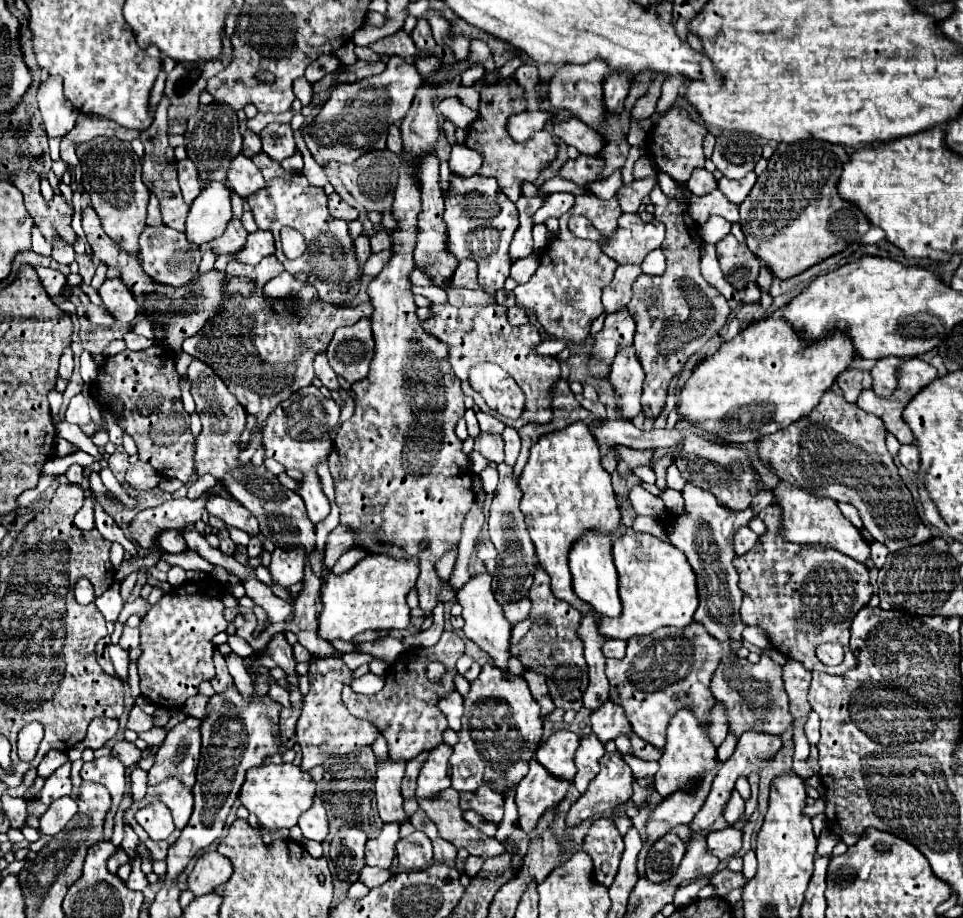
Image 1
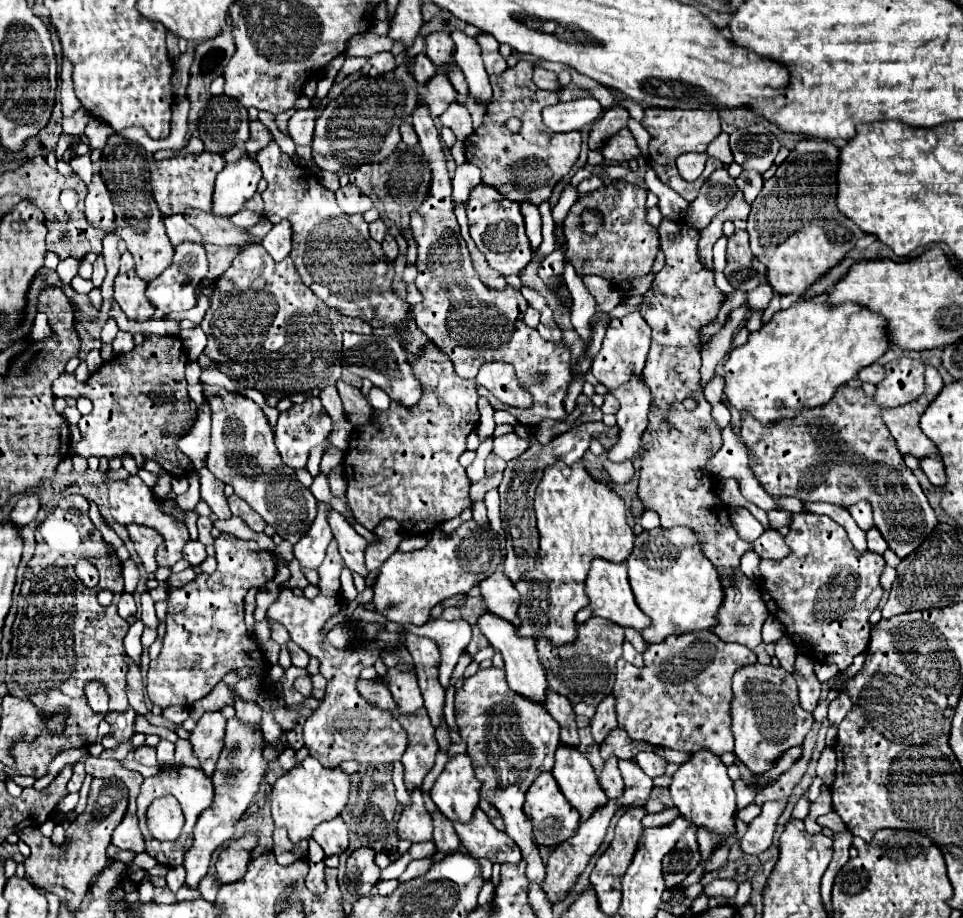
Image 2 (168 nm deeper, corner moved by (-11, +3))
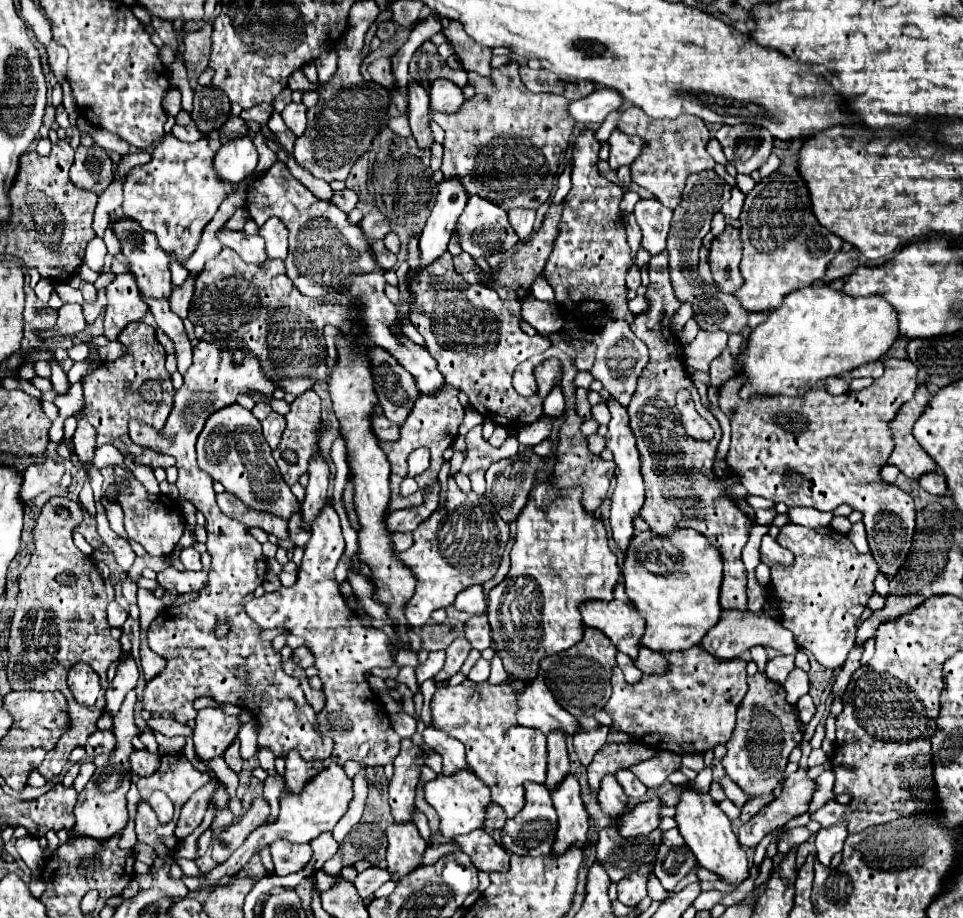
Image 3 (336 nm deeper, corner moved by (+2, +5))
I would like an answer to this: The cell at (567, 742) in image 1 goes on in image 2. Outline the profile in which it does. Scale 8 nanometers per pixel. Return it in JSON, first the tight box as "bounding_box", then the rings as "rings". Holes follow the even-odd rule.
{"bounding_box":[552,745,608,821],"rings":[[[560,745],[556,751],[552,775],[564,797],[580,813],[580,821],[586,821],[596,809],[608,803],[608,797],[600,789],[592,765],[578,749],[564,749]]]}

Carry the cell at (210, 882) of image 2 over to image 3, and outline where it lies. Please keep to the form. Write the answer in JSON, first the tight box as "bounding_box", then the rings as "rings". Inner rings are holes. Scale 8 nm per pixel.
{"bounding_box":[175,763,353,889],"rings":[[[331,763],[327,769],[323,769],[319,775],[315,775],[315,779],[311,779],[311,783],[307,783],[307,787],[303,787],[303,791],[299,795],[283,789],[281,799],[279,799],[279,817],[273,823],[265,823],[265,825],[257,827],[249,835],[249,839],[245,839],[245,843],[239,847],[239,851],[235,851],[225,863],[217,865],[209,873],[201,873],[197,869],[195,861],[189,861],[189,859],[175,859],[175,861],[181,867],[183,875],[199,879],[201,889],[209,889],[211,885],[219,883],[223,877],[235,875],[251,859],[251,855],[255,851],[267,847],[269,843],[273,843],[277,839],[285,839],[285,841],[291,841],[291,843],[309,843],[311,839],[315,839],[323,831],[333,831],[333,827],[343,817],[343,813],[347,811],[347,805],[349,805],[349,801],[353,797],[353,789],[351,787],[353,787],[353,783],[345,775],[343,767],[337,765],[337,763]]]}

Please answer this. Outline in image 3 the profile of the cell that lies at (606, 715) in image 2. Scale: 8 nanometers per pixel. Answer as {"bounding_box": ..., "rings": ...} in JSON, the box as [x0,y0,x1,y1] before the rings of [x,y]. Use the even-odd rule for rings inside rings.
{"bounding_box":[573,725,609,765],"rings":[[[599,725],[597,729],[583,729],[583,731],[577,731],[573,735],[573,745],[575,745],[579,761],[583,765],[589,765],[593,755],[605,745],[607,733],[609,733],[609,727]]]}

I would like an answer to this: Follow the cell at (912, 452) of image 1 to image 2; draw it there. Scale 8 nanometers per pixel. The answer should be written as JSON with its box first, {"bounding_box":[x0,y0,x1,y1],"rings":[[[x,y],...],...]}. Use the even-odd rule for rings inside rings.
{"bounding_box":[920,457,946,487],"rings":[[[928,457],[928,461],[920,461],[920,467],[932,485],[936,485],[936,487],[946,485],[946,471],[944,471],[944,463],[940,459]]]}

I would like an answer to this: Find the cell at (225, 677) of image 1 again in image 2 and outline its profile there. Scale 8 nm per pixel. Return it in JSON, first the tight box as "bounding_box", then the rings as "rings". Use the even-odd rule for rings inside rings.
{"bounding_box":[234,701,262,727],"rings":[[[236,701],[234,705],[236,709],[236,715],[242,715],[244,717],[244,723],[252,725],[252,727],[260,727],[262,723],[262,709],[258,703],[254,701]]]}

